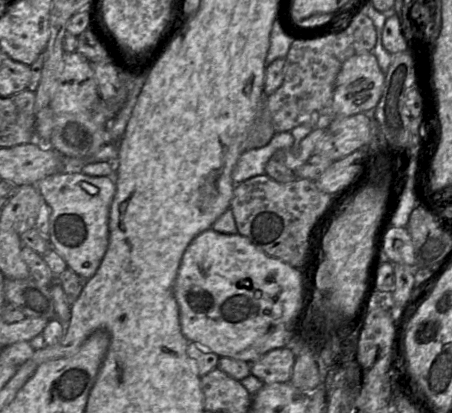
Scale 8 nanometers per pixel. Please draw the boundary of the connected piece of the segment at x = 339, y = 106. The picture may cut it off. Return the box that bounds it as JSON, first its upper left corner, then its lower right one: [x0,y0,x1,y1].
[334,52,385,117]

